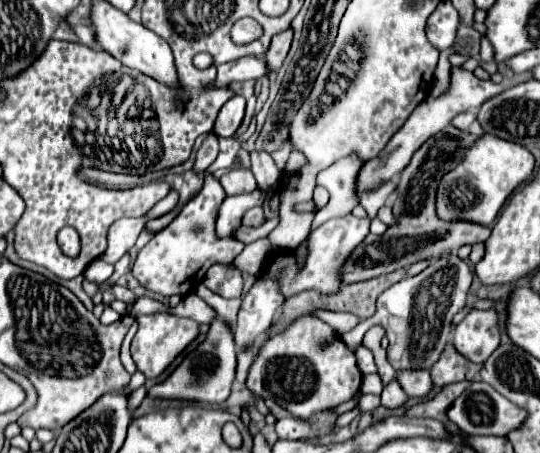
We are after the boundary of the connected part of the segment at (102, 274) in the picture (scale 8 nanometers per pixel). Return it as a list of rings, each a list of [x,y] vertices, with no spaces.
[[[101,257],[93,261],[87,269],[85,269],[85,279],[93,281],[93,283],[105,283],[113,273],[113,265],[105,263]]]

